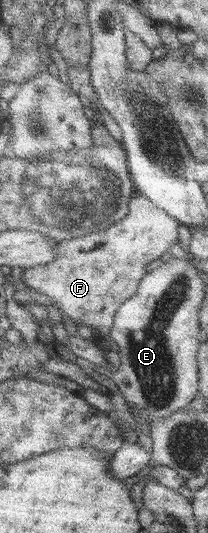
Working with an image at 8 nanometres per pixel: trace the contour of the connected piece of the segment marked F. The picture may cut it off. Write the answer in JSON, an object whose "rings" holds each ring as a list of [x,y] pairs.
{"rings":[[[133,194],[127,203],[125,217],[111,224],[103,232],[99,231],[99,234],[89,236],[87,242],[91,242],[91,238],[93,238],[93,244],[95,244],[91,250],[81,250],[83,242],[85,242],[83,238],[65,239],[65,242],[57,241],[53,246],[54,257],[42,265],[24,268],[20,279],[27,289],[47,296],[51,300],[52,306],[55,306],[58,312],[69,320],[69,323],[76,326],[82,324],[87,326],[88,330],[98,332],[109,345],[109,351],[118,353],[116,344],[109,336],[115,311],[126,298],[135,293],[139,281],[146,274],[146,264],[163,257],[166,253],[168,254],[169,247],[178,243],[177,226],[177,221],[163,213],[163,210],[151,205],[151,202],[146,198]]]}

